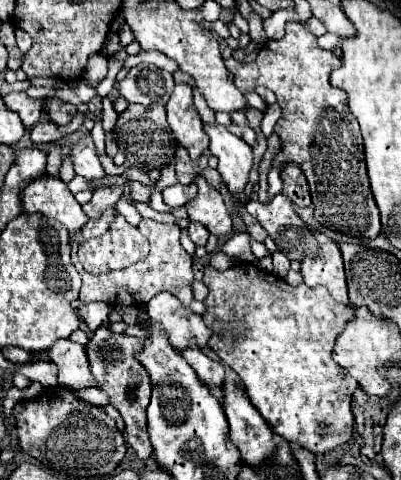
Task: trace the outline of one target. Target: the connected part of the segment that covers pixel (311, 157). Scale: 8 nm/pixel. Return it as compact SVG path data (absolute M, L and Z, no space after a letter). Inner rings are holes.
M289 23L285 37L267 41L255 61L241 63L229 57L225 59L225 67L235 75L235 85L239 89L255 89L263 85L277 95L277 103L283 109L283 117L275 125L283 149L273 159L269 171L269 199L281 191L281 167L289 161L297 163L311 189L315 219L323 227L349 237L379 237L379 209L369 187L359 123L347 107L347 93L329 83L329 75L333 69L341 67L341 59L333 51L321 49L317 37L305 31L303 25ZM277 159L281 163L277 163Z

